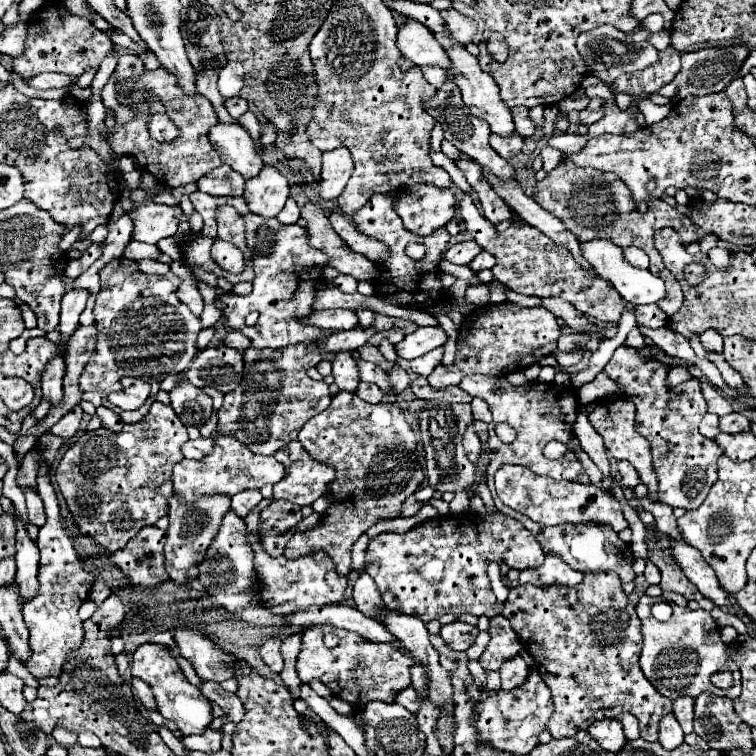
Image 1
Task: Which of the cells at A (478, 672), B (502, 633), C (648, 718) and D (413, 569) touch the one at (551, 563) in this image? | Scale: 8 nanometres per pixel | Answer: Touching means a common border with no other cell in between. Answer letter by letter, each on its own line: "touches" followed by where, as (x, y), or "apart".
A: apart
B: apart
C: touches (553, 584)
D: touches (536, 565)

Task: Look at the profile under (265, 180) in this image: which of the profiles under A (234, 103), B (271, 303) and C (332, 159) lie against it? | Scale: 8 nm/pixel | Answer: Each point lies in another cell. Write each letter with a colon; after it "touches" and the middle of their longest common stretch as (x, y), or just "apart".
A: apart
B: touches (261, 215)
C: apart

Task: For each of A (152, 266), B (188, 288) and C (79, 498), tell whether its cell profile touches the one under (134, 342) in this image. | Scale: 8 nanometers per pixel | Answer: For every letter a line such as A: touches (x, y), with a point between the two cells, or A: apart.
A: touches (150, 274)
B: touches (184, 303)
C: touches (143, 416)

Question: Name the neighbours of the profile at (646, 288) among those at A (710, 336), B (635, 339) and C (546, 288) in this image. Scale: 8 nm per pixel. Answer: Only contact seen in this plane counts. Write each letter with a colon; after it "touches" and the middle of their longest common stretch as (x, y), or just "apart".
A: apart
B: apart
C: touches (621, 296)

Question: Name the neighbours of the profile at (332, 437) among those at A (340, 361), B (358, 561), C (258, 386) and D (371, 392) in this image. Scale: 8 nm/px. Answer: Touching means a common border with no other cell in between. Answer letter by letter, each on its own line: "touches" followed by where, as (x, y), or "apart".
A: touches (348, 391)
B: touches (351, 549)
C: touches (313, 417)
D: touches (366, 401)

